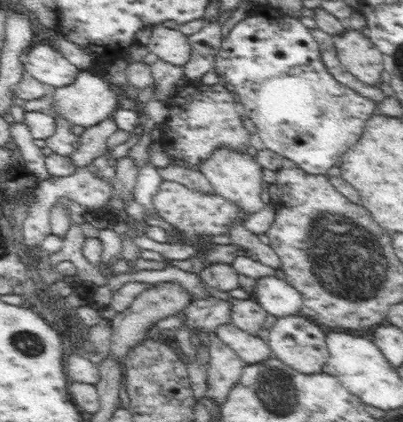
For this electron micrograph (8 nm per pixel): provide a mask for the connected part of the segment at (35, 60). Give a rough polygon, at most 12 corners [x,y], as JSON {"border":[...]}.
{"border":[[31,45],[23,67],[51,90],[76,68],[54,45]]}

